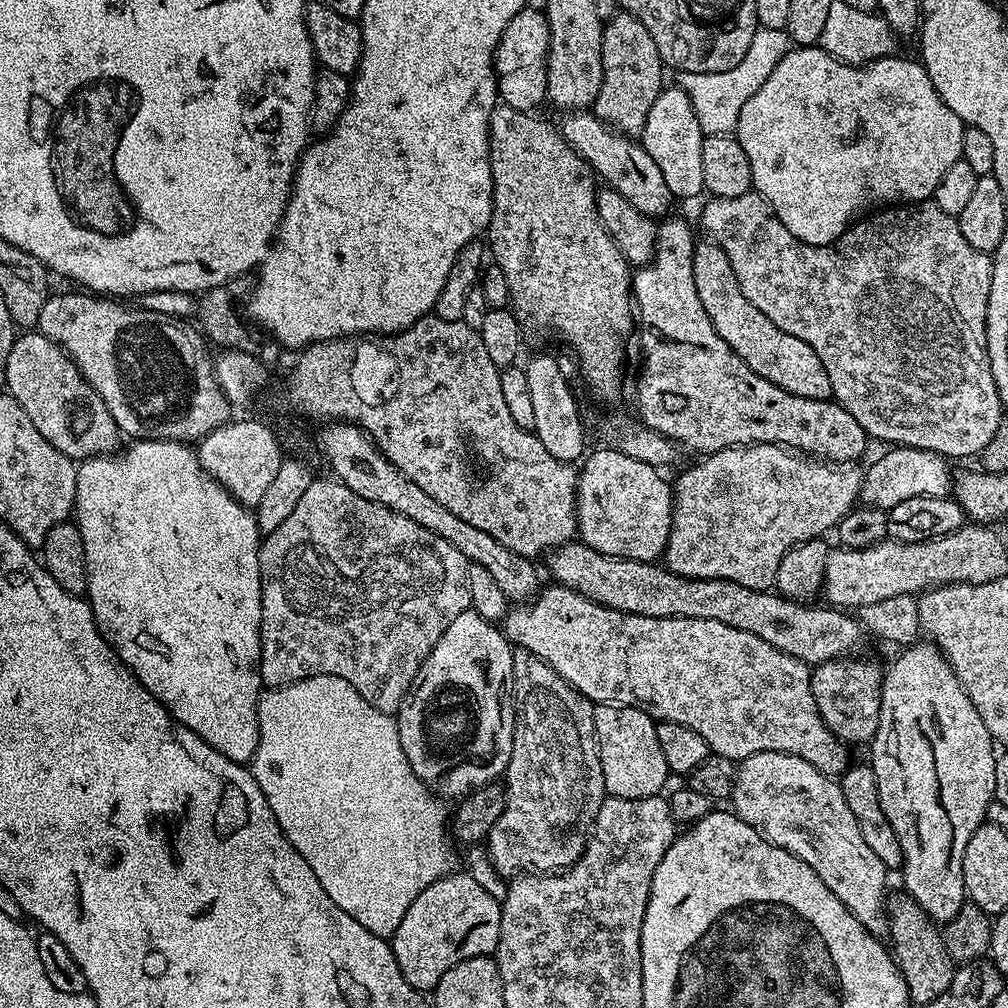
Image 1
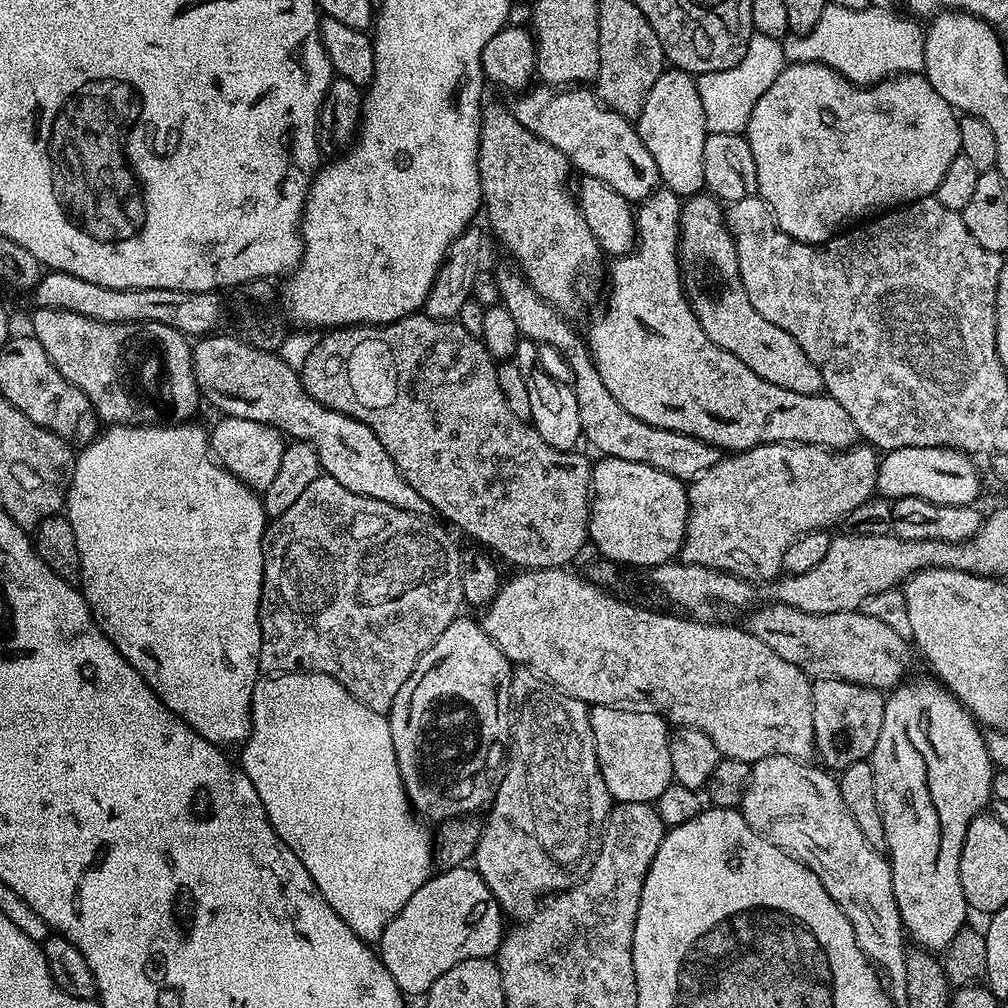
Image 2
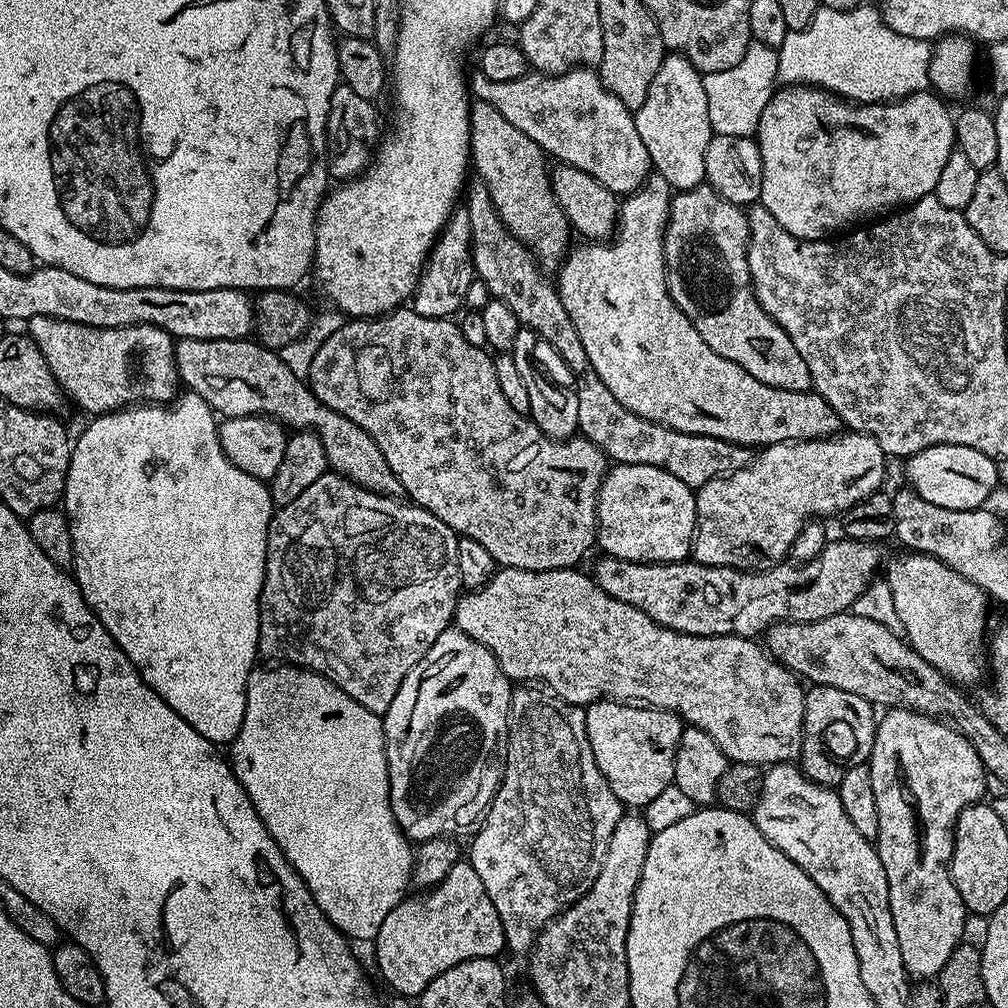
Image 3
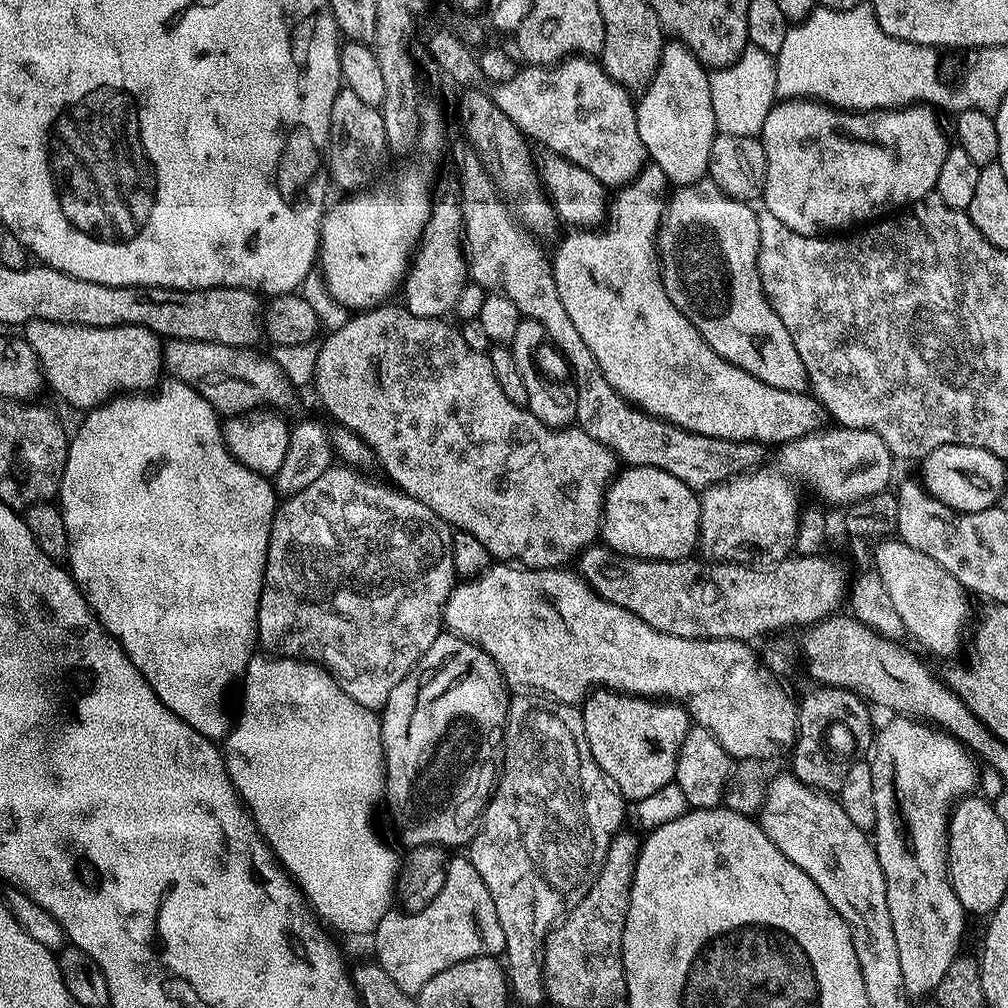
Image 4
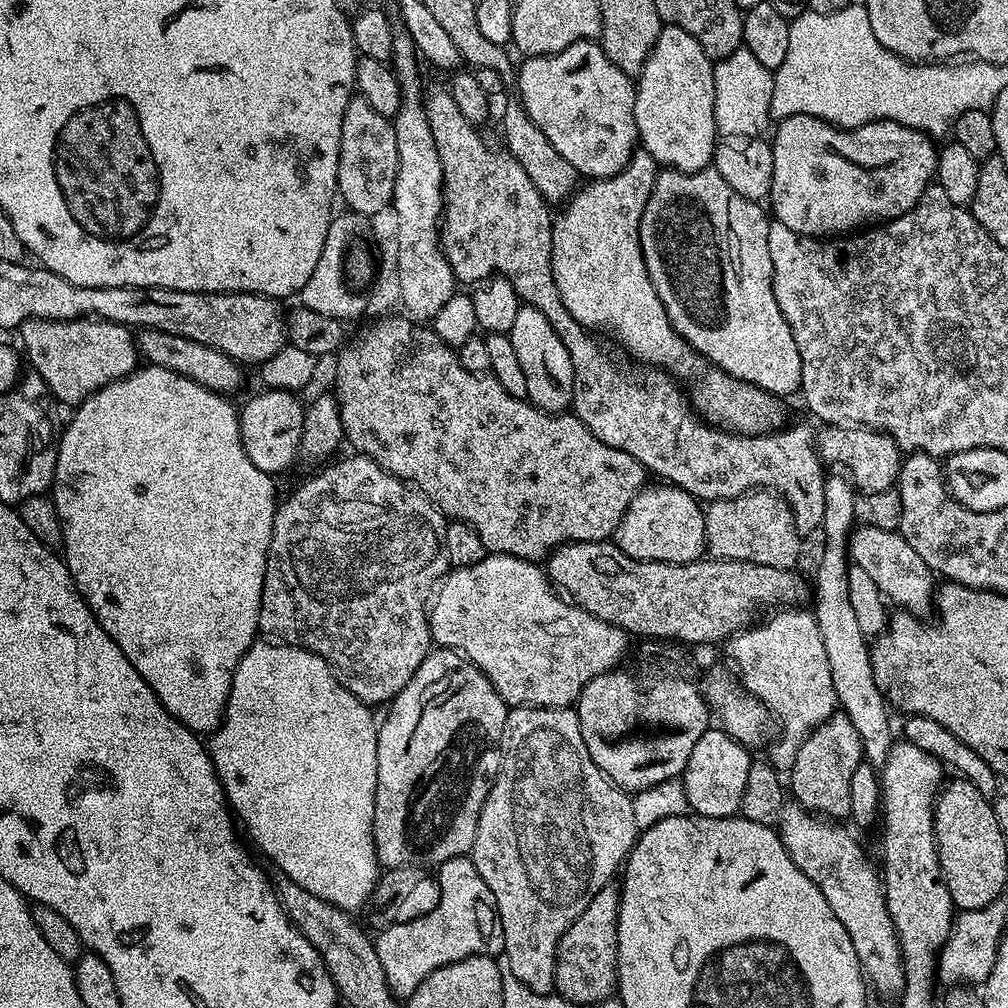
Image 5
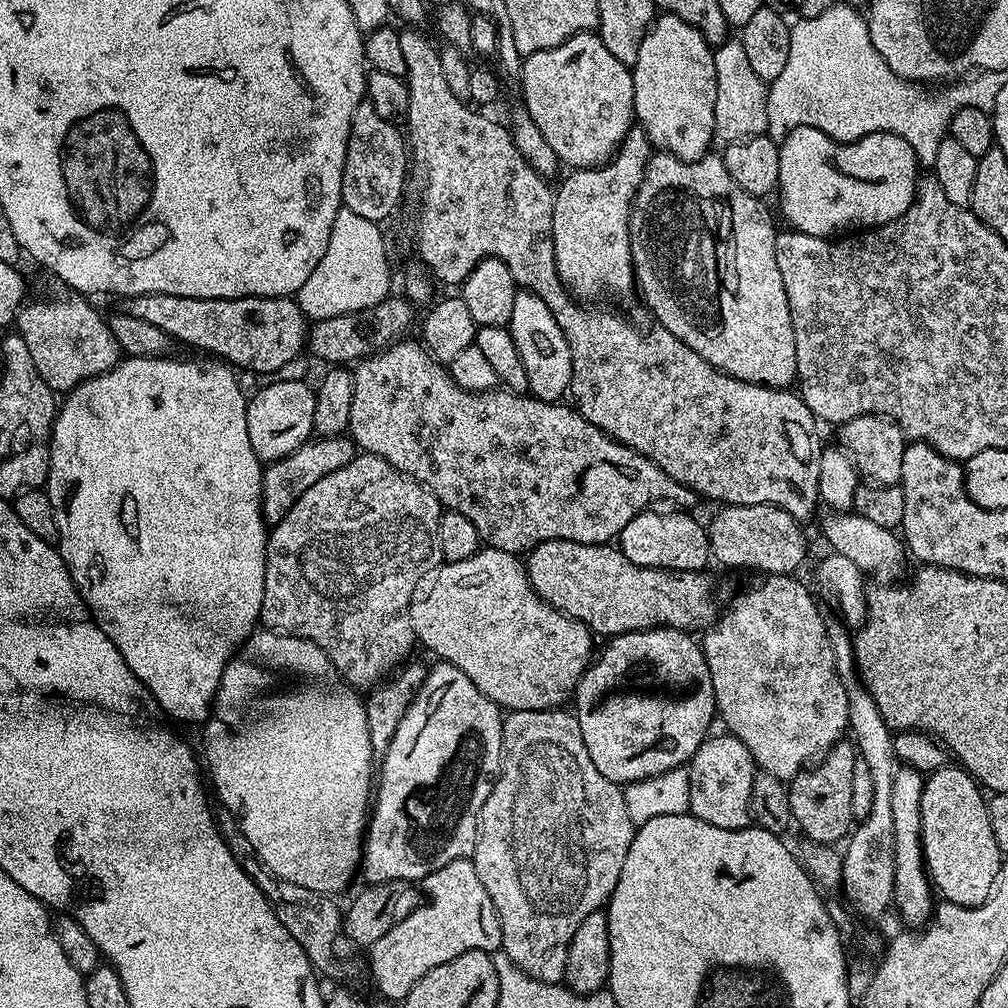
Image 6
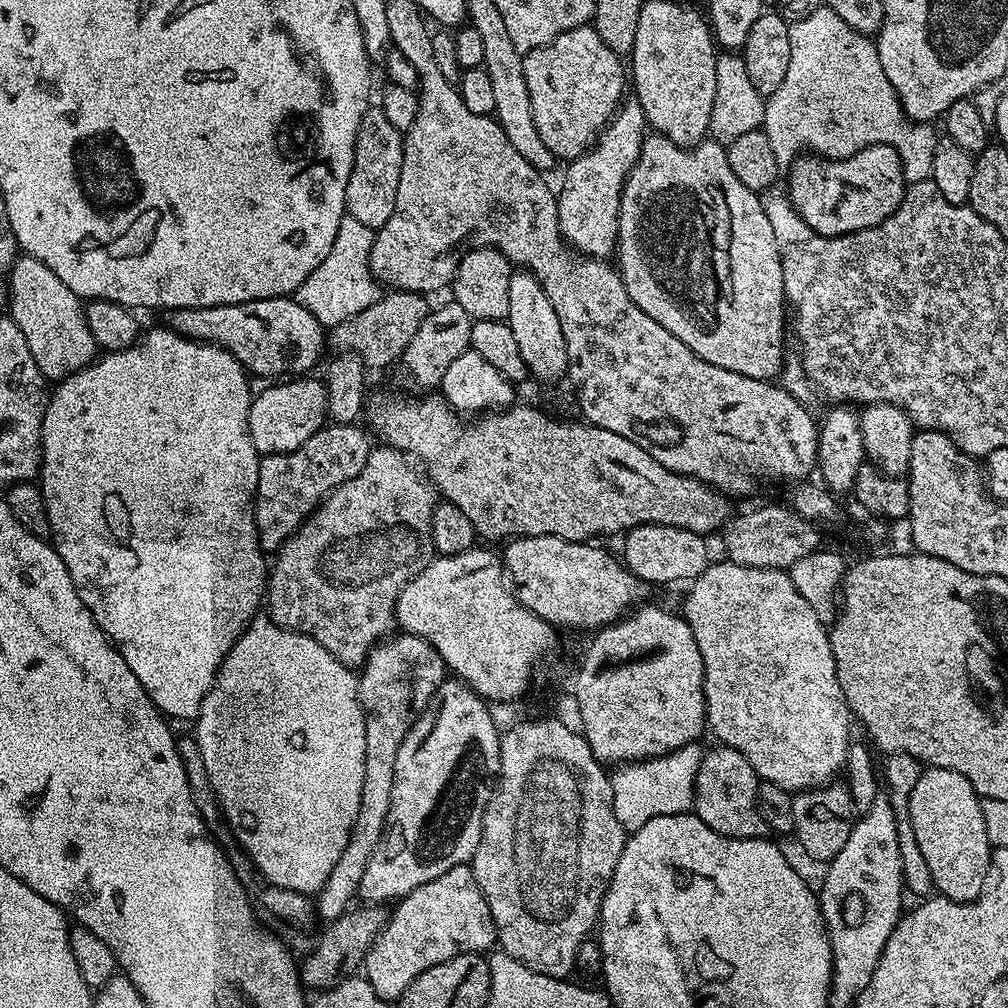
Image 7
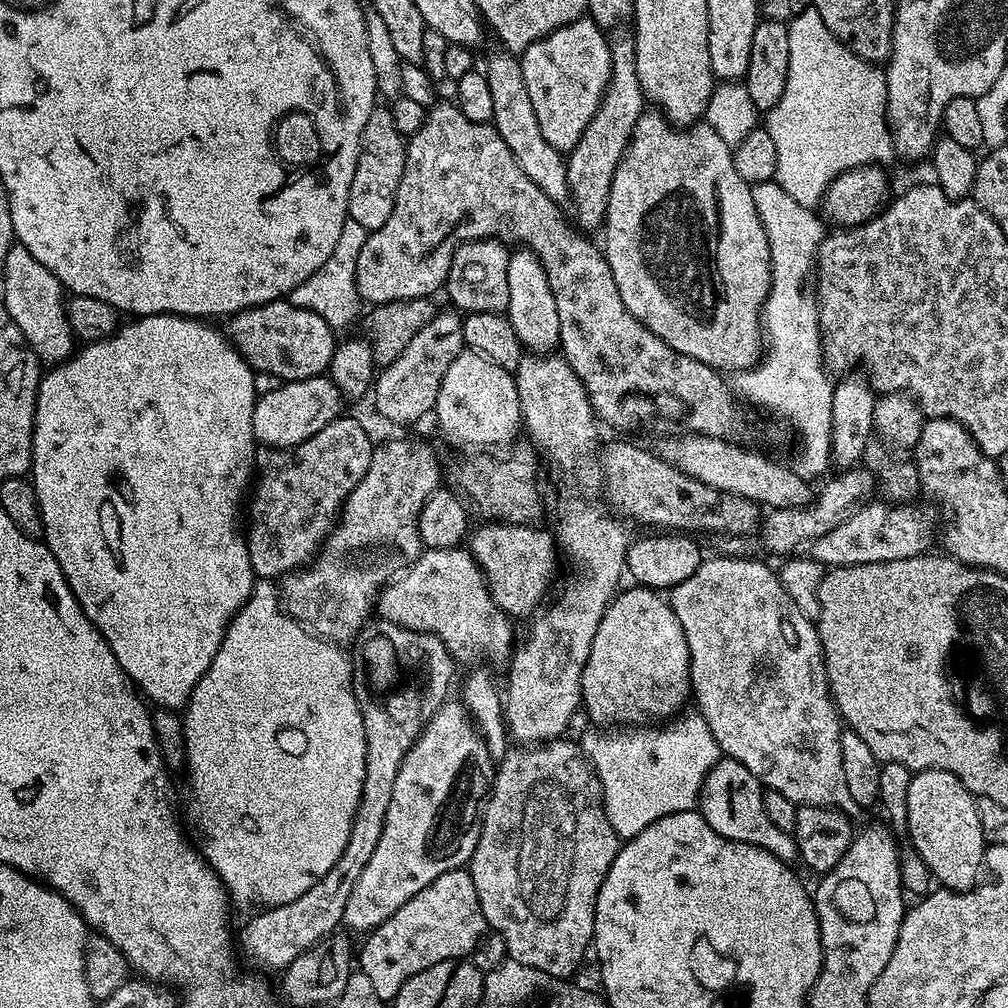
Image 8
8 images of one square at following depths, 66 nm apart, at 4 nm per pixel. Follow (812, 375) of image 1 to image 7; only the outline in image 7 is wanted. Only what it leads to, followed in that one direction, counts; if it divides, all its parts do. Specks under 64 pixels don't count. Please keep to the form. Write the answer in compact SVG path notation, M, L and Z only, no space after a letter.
M659 134L645 135L642 142L642 150L638 162L634 162L634 166L630 170L630 174L624 183L624 189L620 195L620 217L618 218L618 238L616 239L615 259L620 259L618 263L618 271L622 282L626 286L626 294L630 294L630 298L634 302L634 306L638 306L638 310L642 310L642 314L650 314L650 318L654 318L654 322L658 322L658 326L666 326L666 330L670 330L670 334L674 334L674 338L682 338L682 342L686 342L686 346L690 346L690 350L694 350L694 354L698 354L698 358L706 358L706 362L714 362L714 366L722 366L722 370L734 370L734 374L742 374L746 378L754 378L755 380L775 381L781 375L782 369L785 367L784 360L784 308L786 312L786 297L784 295L784 261L782 259L782 245L774 234L774 226L770 226L770 218L766 218L766 210L762 210L762 202L757 193L750 191L746 186L742 186L742 181L734 175L734 170L730 170L730 158L728 157L728 149L718 140L705 138L700 143L694 145L693 148L683 148L674 142L670 142L670 138Z

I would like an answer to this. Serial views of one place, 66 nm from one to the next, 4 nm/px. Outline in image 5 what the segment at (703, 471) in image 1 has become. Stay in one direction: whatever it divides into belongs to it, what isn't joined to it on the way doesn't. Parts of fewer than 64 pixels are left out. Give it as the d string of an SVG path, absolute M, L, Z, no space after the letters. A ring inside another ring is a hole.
M824 426L816 438L816 451L825 465L841 464L849 480L860 492L877 492L897 483L902 449L891 436L863 426ZM753 490L729 500L714 500L707 505L704 542L707 555L718 560L745 560L762 566L795 569L802 537L797 534L792 511L781 496L768 490Z

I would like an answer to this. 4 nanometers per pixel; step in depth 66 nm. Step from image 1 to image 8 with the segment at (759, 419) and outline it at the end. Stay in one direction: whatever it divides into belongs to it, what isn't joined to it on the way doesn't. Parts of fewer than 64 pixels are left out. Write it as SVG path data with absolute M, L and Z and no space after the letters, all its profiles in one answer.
M632 34L615 36L611 37L608 45L612 69L602 102L594 118L590 118L590 126L582 130L582 138L578 138L578 142L566 156L570 205L572 204L572 212L581 224L581 229L599 229L603 225L614 170L628 148L638 118L646 110L646 97L638 82L636 69L636 37Z

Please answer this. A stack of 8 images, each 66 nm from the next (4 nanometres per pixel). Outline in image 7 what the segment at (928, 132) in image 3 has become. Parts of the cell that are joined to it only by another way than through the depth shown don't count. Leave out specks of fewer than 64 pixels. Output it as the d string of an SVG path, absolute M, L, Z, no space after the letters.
M875 144L853 156L841 160L821 158L815 154L804 154L787 169L788 188L786 195L798 210L802 222L806 222L809 230L818 236L845 236L858 230L873 228L882 223L894 210L900 208L906 191L904 179L904 163L900 154L890 144Z

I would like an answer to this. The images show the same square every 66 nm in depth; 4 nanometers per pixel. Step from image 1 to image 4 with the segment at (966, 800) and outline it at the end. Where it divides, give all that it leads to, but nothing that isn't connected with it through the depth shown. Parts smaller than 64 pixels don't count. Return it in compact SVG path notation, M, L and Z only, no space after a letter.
M892 718L892 721L881 732L879 729L874 740L874 751L870 756L872 777L874 778L874 814L876 815L874 843L876 845L876 857L882 866L882 874L886 882L886 906L890 906L890 922L894 926L894 942L898 945L898 963L902 965L902 986L904 987L904 993L913 1001L920 1000L923 996L931 997L936 991L938 982L942 982L942 978L946 978L946 970L950 970L950 966L961 955L960 939L964 936L966 913L962 902L958 902L958 894L954 894L954 886L948 877L948 817L956 801L969 795L977 787L978 768L972 765L971 759L973 760L973 757L951 736L929 726L927 723L917 722L912 718Z

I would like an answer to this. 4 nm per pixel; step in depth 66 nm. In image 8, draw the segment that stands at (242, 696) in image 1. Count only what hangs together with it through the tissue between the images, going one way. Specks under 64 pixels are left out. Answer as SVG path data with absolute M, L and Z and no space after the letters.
M170 315L142 316L131 322L132 328L121 327L105 340L85 343L84 352L77 351L74 358L49 367L41 375L32 431L30 479L36 488L38 510L42 514L43 543L54 554L58 566L62 566L62 574L74 598L78 598L90 622L106 638L110 650L114 650L114 658L118 658L122 670L126 670L137 689L153 705L180 710L187 705L194 686L198 686L210 662L214 662L214 654L218 654L218 646L222 644L229 622L250 598L258 580L250 566L246 532L242 527L242 505L254 476L258 451L254 434L257 377L227 335L221 329L219 332L211 328L208 325L211 323L203 319Z

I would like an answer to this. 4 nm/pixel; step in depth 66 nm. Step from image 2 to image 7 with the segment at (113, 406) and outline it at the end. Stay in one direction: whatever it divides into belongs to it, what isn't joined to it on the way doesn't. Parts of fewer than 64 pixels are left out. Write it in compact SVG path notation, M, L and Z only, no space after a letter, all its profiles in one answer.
M27 254L17 259L7 276L7 311L26 337L26 346L30 346L30 355L38 362L45 381L59 382L89 367L97 359L98 346L86 326L81 297L76 296L50 266Z

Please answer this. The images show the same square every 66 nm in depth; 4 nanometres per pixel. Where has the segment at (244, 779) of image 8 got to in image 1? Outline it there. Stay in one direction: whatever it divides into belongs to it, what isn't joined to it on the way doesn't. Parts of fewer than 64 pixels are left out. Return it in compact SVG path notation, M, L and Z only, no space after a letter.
M311 676L305 680L299 680L293 684L283 684L281 688L273 688L265 691L260 697L258 710L258 746L254 750L250 761L250 771L253 778L258 782L262 794L266 794L266 802L270 802L270 810L274 810L274 818L278 826L286 834L286 838L310 862L310 870L322 882L322 890L330 894L330 898L337 906L342 906L354 922L362 922L370 934L390 938L394 930L398 930L398 922L406 915L406 910L410 910L410 902L426 890L434 882L438 882L442 877L449 875L453 871L456 856L452 853L453 837L450 835L450 812L444 809L445 801L436 793L431 792L425 784L412 772L410 762L402 750L402 742L398 734L398 726L395 719L389 713L378 710L350 686L337 676Z

